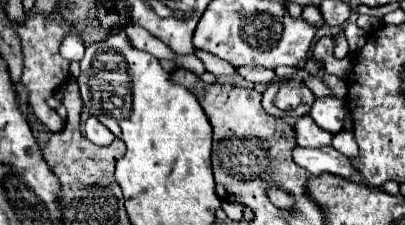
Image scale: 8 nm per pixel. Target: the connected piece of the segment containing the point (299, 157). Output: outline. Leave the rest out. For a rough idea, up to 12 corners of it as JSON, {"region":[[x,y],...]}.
{"region":[[297,146],[293,160],[313,176],[355,174],[351,160],[333,146]]}

